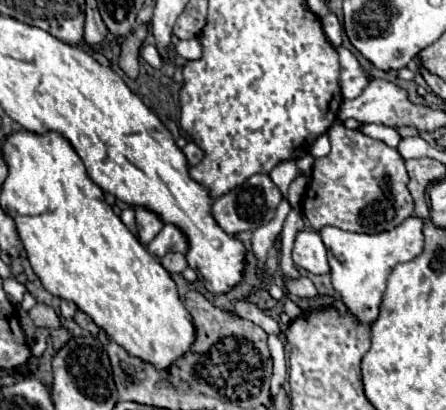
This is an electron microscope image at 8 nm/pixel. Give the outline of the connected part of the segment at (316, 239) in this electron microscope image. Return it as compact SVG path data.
M300 231L296 235L292 259L294 259L296 267L302 267L316 275L330 271L328 259L326 259L326 247L320 239L320 233L316 233L316 231Z

